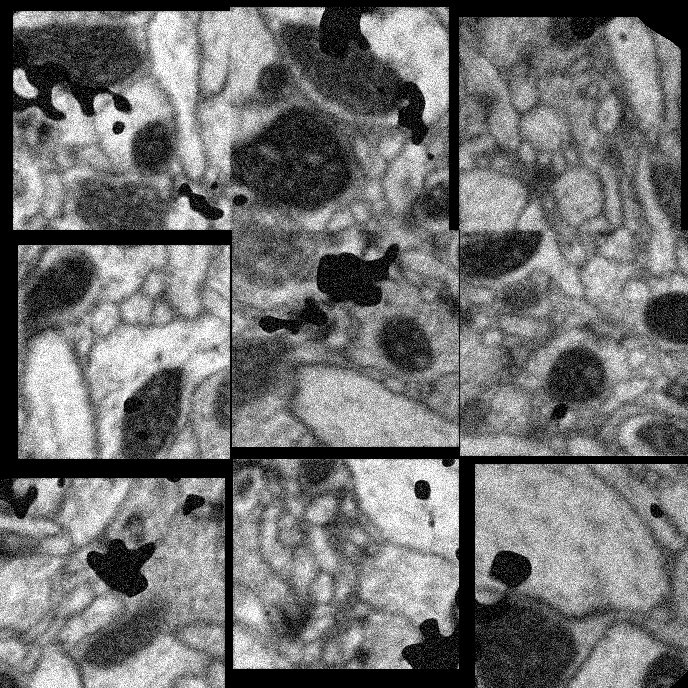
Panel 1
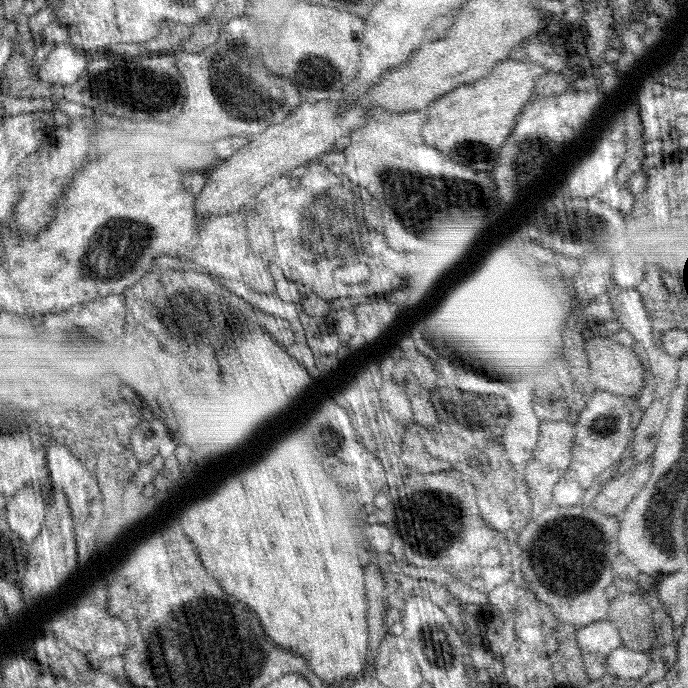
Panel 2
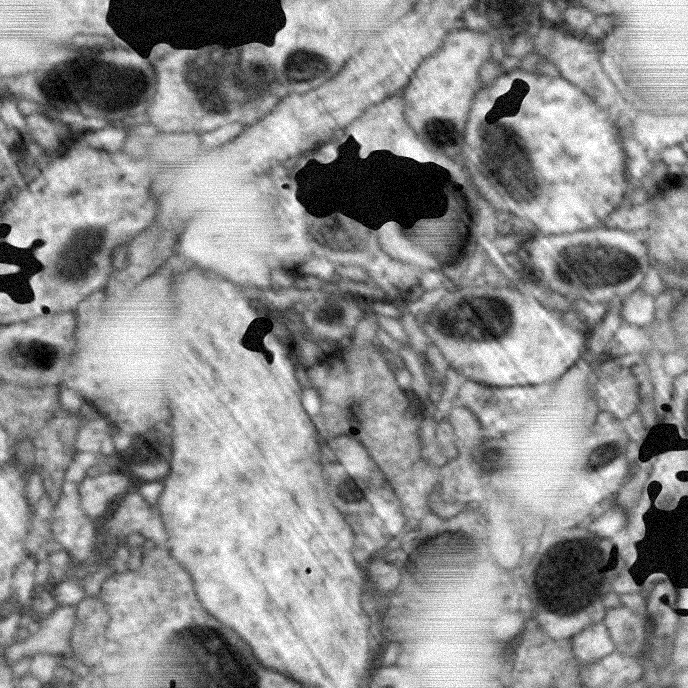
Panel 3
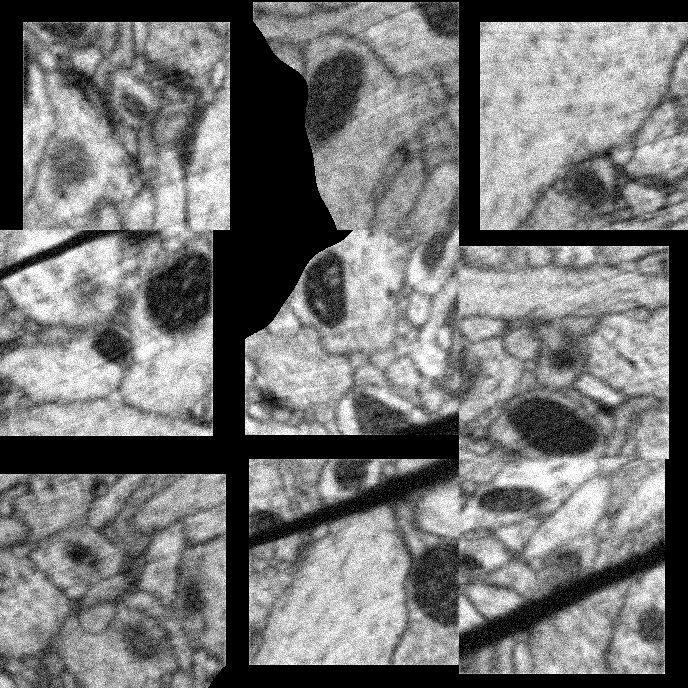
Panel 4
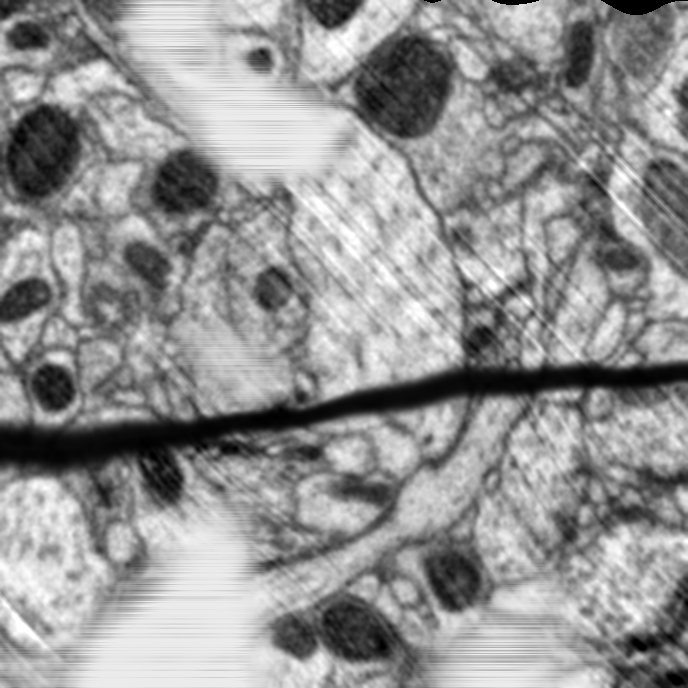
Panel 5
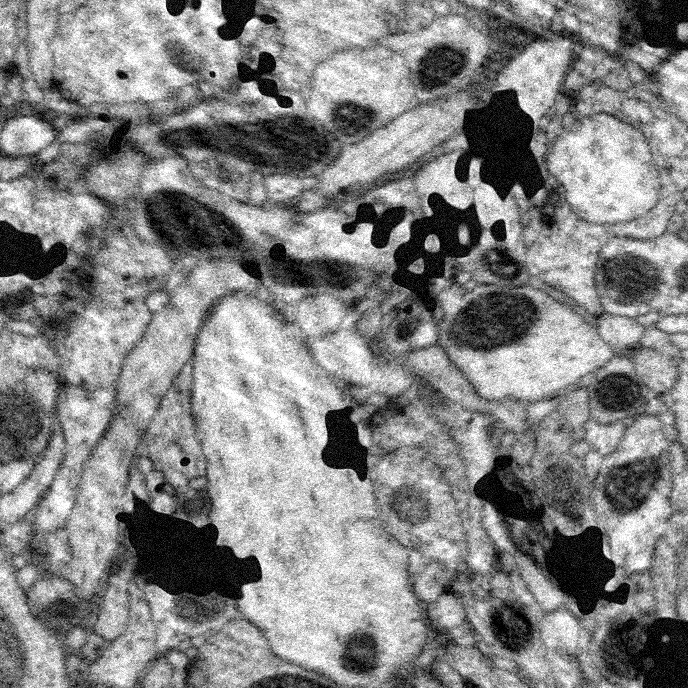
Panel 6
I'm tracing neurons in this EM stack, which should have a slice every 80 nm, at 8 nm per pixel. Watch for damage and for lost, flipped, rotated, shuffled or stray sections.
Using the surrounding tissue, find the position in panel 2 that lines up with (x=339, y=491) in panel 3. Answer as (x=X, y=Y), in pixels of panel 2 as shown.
(x=319, y=442)

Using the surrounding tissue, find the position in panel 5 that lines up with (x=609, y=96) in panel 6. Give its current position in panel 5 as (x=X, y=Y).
(x=20, y=662)

